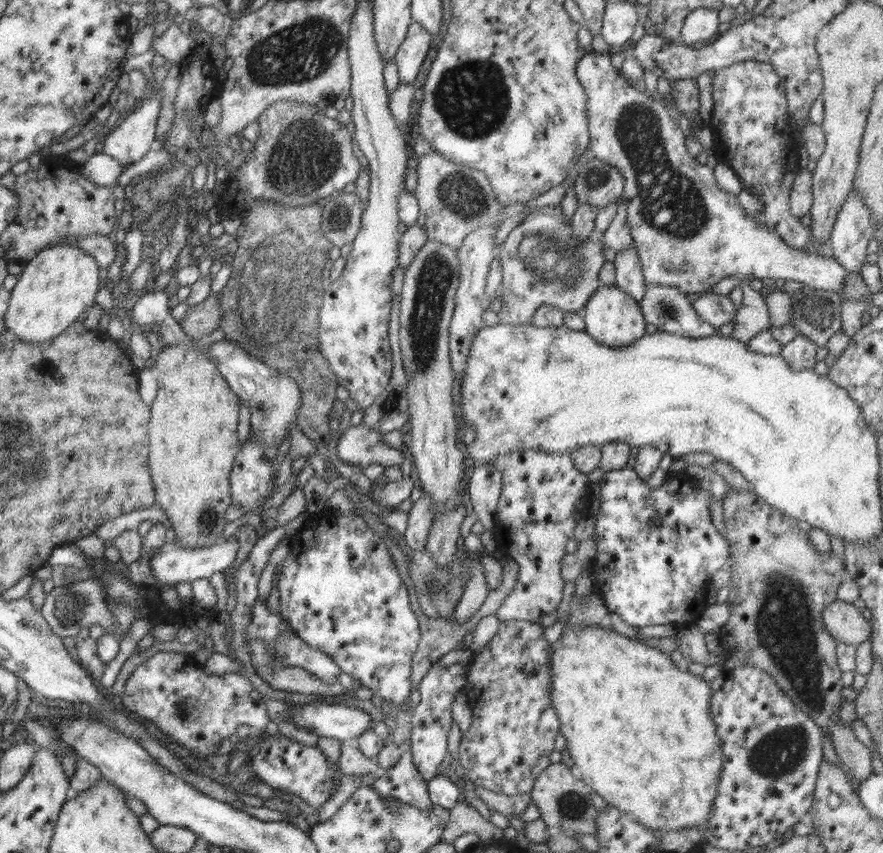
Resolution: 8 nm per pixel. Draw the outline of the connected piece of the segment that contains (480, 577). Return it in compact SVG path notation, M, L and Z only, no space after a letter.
M474 556L474 560L471 562L471 575L453 612L454 622L462 624L474 616L474 613L484 604L488 592L489 586L485 579L483 566L479 561L479 556Z

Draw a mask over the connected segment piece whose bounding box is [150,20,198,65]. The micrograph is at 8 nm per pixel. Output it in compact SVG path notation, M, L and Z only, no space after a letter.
M174 20L168 30L158 37L153 37L150 45L154 48L155 54L163 56L171 63L182 65L196 46L196 41L198 40L182 33Z

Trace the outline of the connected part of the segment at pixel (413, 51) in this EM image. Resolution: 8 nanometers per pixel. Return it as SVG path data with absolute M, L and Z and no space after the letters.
M416 22L410 24L405 39L393 58L393 62L398 67L400 83L411 84L416 80L422 62L430 50L433 37L420 24Z

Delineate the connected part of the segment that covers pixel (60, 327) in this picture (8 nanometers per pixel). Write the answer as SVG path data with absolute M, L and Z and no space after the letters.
M66 244L57 245L42 250L25 265L10 294L5 314L5 328L18 340L36 344L52 340L76 321L82 312L96 305L100 268L96 260L84 251Z

